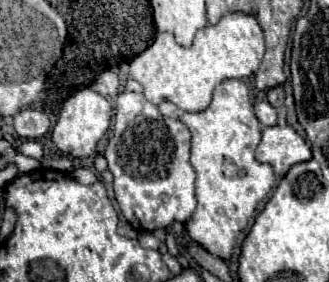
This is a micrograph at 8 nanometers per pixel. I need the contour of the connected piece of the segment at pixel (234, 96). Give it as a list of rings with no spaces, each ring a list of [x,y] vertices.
[[[230,78],[214,88],[212,102],[206,110],[184,112],[172,102],[158,104],[158,110],[168,118],[184,122],[192,134],[190,164],[196,172],[198,204],[194,214],[184,224],[188,236],[210,254],[230,258],[234,242],[254,216],[258,202],[262,202],[274,188],[274,168],[270,164],[260,164],[254,158],[262,126],[250,104],[250,90],[242,80]]]

